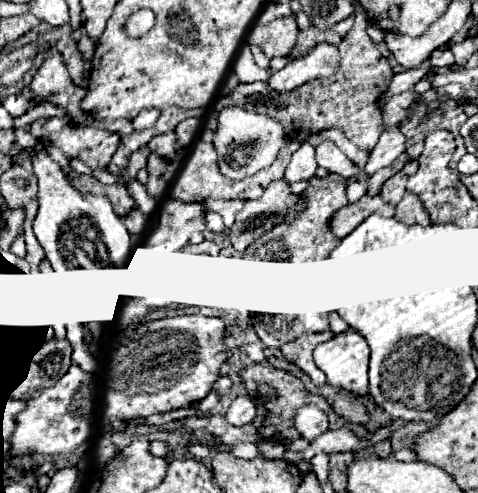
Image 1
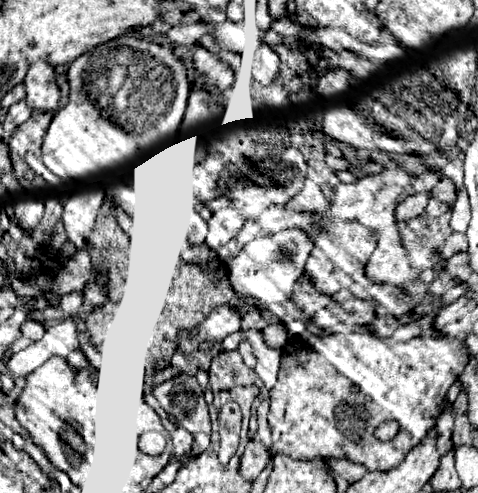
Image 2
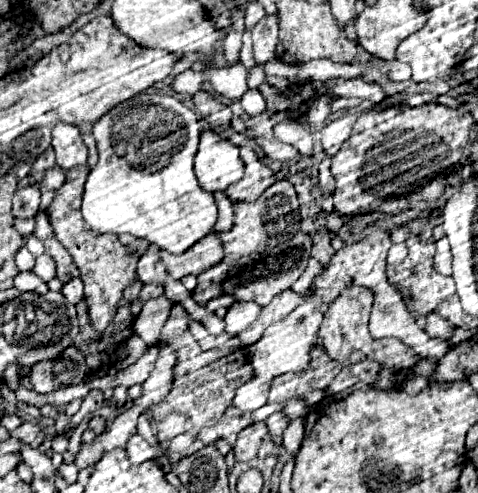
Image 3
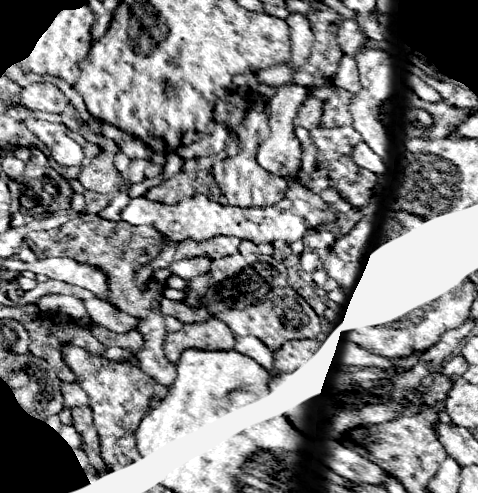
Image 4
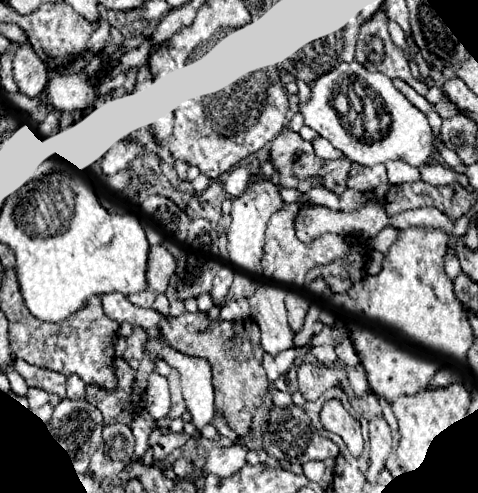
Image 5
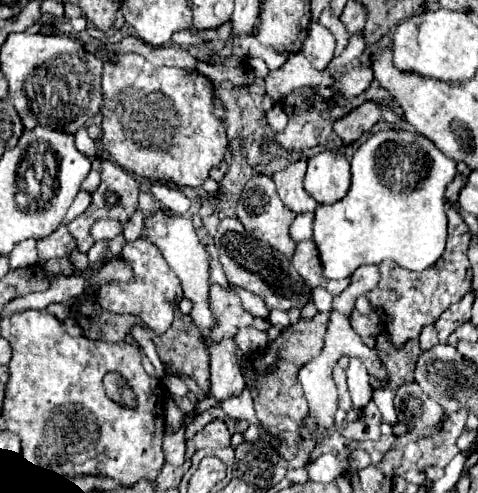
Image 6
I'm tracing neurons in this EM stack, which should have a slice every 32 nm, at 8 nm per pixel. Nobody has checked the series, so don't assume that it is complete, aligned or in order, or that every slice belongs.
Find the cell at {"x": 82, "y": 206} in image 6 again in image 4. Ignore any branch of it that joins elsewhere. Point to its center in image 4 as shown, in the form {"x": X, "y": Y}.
{"x": 369, "y": 160}

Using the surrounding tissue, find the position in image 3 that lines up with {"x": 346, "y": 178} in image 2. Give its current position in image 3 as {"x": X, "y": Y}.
{"x": 343, "y": 245}

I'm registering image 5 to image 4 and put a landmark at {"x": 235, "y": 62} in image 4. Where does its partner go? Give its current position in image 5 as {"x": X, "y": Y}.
{"x": 389, "y": 275}

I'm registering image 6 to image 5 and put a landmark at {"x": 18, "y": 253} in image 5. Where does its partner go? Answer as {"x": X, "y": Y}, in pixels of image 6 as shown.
{"x": 440, "y": 196}

